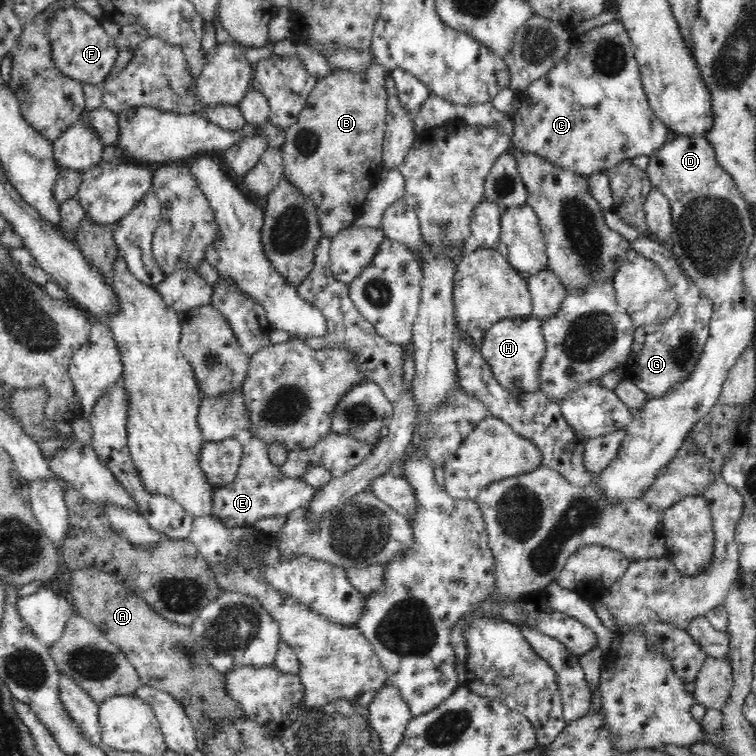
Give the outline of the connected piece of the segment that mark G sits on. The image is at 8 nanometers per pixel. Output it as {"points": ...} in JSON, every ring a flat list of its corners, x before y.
{"points":[[649,236,638,237,630,241,630,244,632,249,653,260,665,272,678,301,678,310,672,318,667,318,662,324,637,327,632,343,632,354,625,369,624,377,638,389,648,396,662,397,676,384,686,380,698,366,698,360,702,356,709,335,713,302,704,296,696,283,682,270,678,259,674,258,667,244]]}

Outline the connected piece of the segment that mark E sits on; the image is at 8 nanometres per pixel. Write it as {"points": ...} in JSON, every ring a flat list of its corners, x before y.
{"points":[[251,436,243,445,241,465,234,482,215,489,211,515,228,528,254,528,258,520,270,516,283,520,289,512,301,508,302,504,308,504,314,494,320,492,320,489,314,489,304,481,288,478,279,466,272,464,268,449,269,445,261,438]]}

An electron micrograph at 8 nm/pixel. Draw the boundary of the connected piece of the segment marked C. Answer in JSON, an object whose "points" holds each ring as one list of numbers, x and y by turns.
{"points":[[620,21,598,25,583,34,574,33,571,47,562,60,530,83,518,100,520,106,510,117,512,147,586,177,607,172,618,162,636,156,650,156,665,146,665,142,673,136,650,108,632,41]]}

